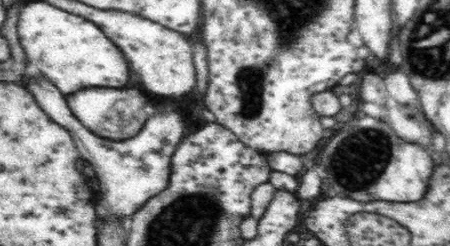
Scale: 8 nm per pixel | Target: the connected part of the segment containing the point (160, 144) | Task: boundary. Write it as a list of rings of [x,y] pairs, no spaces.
[[[24,74],[24,88],[36,96],[36,102],[52,120],[68,132],[72,132],[74,142],[78,146],[82,158],[90,160],[94,166],[102,192],[112,206],[112,214],[116,214],[116,220],[127,220],[133,218],[136,211],[142,208],[142,202],[159,195],[169,183],[173,154],[182,138],[184,138],[184,121],[182,116],[176,112],[162,112],[145,121],[141,131],[130,138],[122,141],[102,138],[92,134],[85,126],[80,124],[77,118],[72,116],[66,98],[58,92],[54,84],[48,84],[48,80],[40,80],[40,74]]]

